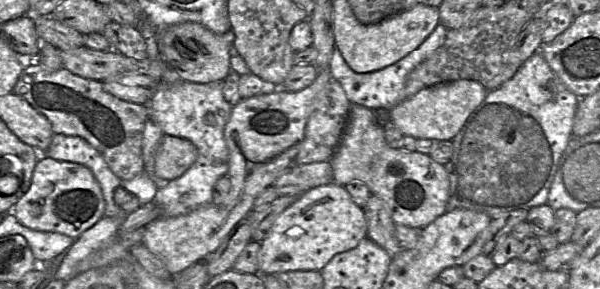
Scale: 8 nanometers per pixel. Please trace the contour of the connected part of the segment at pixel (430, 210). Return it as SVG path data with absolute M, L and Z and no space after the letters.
M352 104L340 144L330 159L333 180L346 186L351 181L366 184L384 203L395 225L424 228L443 215L449 199L449 178L443 165L417 151L402 152L388 146L375 111Z

